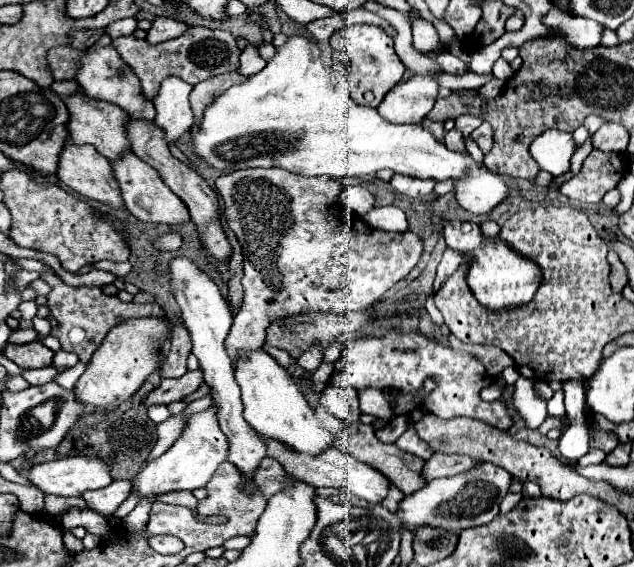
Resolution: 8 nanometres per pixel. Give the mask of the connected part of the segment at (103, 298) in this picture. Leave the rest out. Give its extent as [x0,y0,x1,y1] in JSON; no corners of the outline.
[41,274,163,362]

